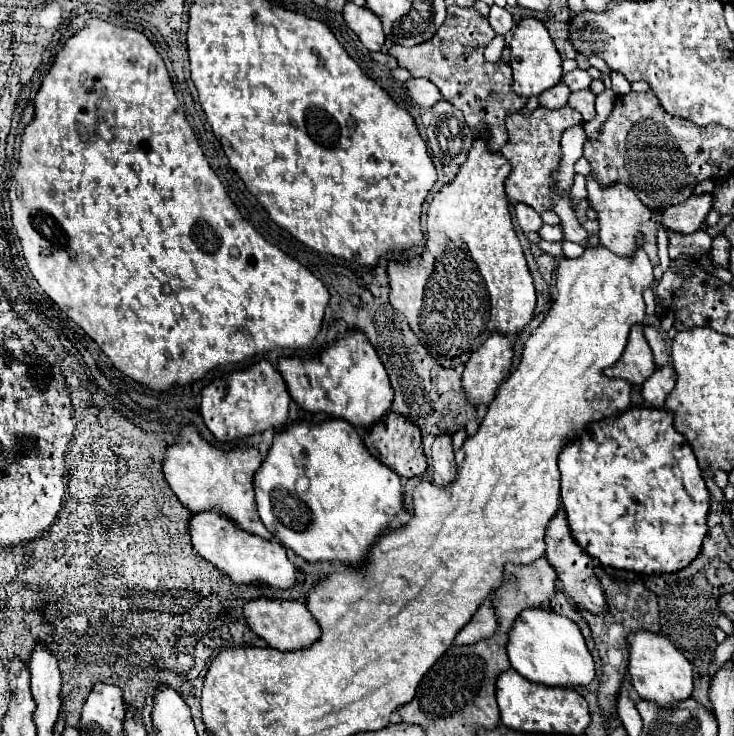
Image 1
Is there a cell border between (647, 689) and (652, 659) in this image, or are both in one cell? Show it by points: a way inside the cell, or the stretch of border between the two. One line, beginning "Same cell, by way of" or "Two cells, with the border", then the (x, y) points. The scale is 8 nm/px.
Same cell, by way of (658, 679)

